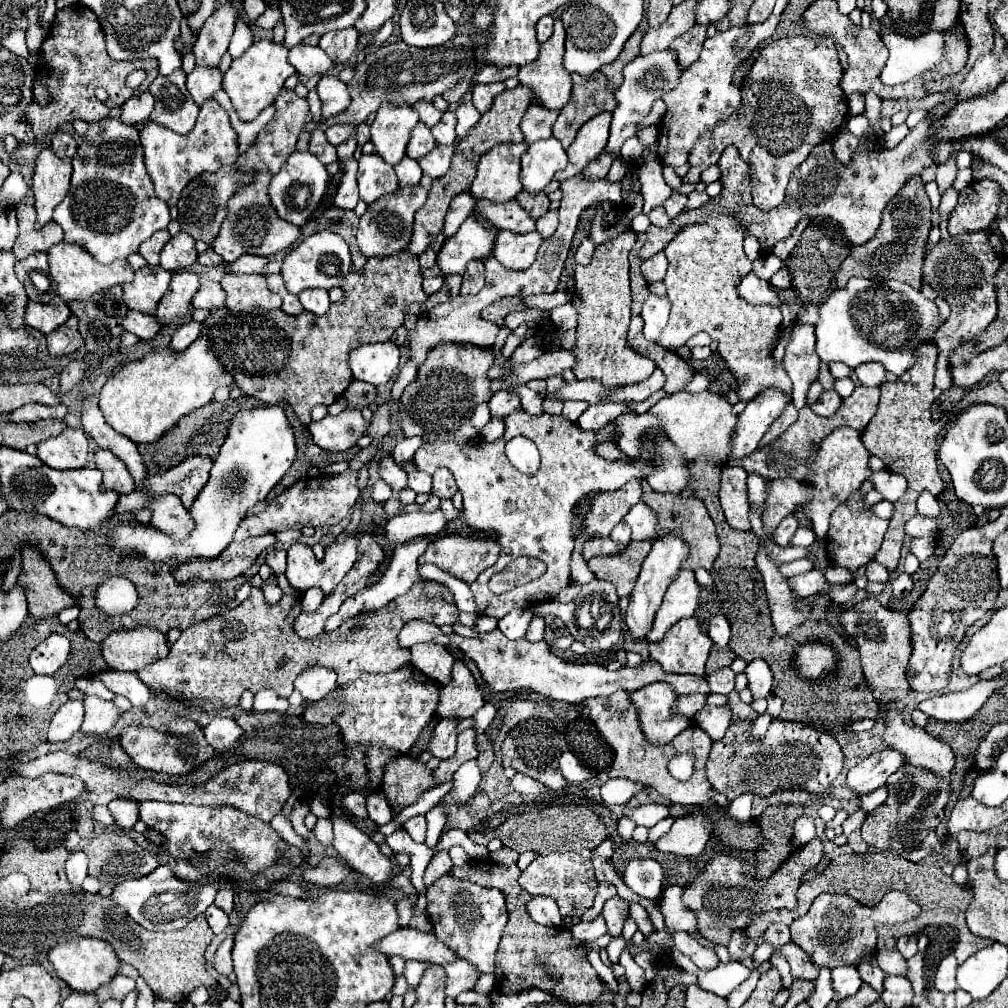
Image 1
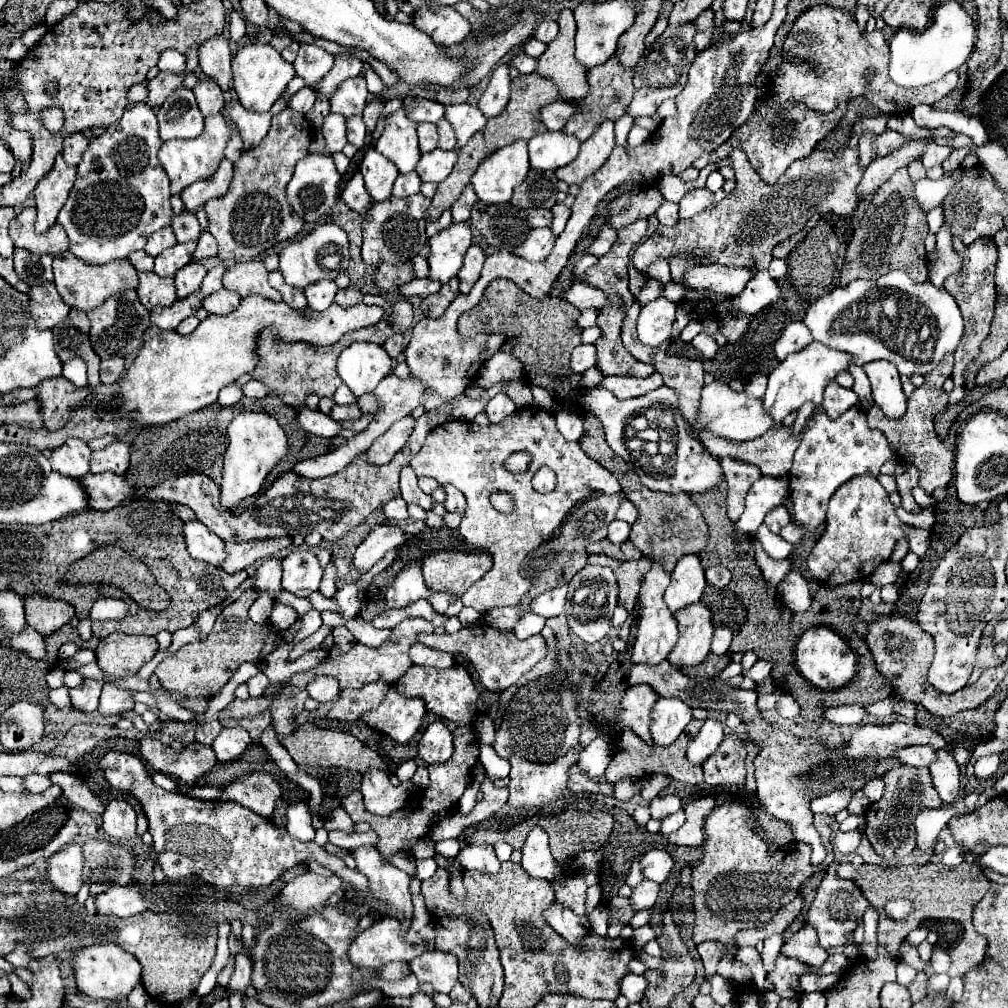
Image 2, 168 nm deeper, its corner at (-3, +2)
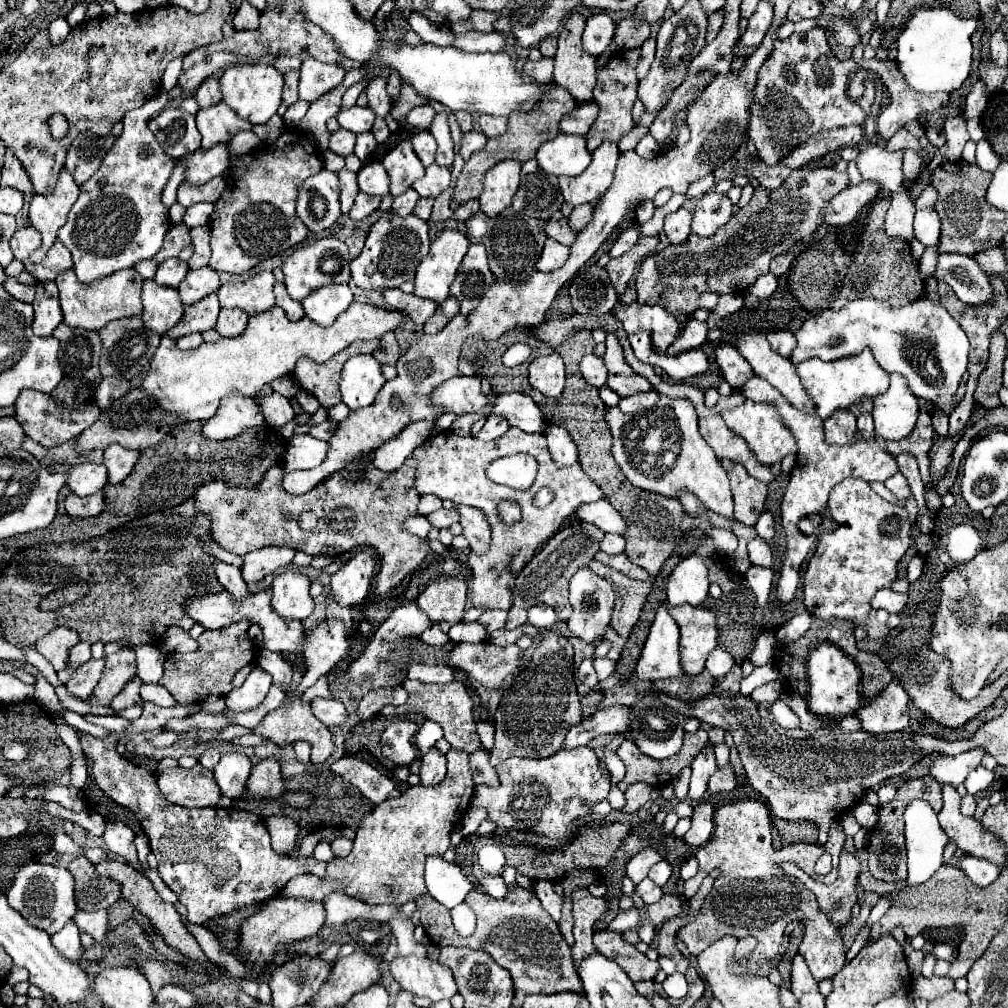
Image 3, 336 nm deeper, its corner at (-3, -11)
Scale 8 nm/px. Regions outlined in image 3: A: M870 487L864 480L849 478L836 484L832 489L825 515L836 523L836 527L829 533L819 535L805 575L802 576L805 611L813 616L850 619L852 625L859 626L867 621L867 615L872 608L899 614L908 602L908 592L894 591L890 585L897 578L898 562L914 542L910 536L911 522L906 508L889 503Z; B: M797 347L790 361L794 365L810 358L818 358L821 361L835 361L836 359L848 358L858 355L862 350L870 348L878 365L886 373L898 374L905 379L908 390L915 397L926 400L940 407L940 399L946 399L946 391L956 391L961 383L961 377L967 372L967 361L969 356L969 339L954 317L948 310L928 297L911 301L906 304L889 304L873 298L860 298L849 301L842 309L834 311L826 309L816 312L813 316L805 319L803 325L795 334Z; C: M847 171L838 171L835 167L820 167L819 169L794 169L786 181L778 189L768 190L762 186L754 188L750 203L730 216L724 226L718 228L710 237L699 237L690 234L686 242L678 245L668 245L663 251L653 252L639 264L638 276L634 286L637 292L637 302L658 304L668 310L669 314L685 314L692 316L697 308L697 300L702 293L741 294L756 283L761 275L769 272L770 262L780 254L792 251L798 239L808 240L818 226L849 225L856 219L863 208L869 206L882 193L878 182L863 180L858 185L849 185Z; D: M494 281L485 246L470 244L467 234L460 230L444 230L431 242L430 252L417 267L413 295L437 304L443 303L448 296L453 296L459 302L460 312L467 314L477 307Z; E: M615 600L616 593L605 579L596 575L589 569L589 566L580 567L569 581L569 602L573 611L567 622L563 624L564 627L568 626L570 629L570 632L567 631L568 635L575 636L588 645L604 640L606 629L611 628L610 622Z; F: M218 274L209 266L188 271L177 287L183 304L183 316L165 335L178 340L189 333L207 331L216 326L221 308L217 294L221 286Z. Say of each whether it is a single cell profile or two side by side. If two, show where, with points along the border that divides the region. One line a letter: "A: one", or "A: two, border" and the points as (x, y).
A: two, border (889, 588), (882, 587), (870, 599), (872, 607)
B: one
C: two, border (849, 185), (836, 194), (822, 208), (823, 223)
D: two, border (470, 244), (449, 286), (449, 295)
E: one
F: two, border (216, 292), (210, 292), (199, 300), (183, 306)

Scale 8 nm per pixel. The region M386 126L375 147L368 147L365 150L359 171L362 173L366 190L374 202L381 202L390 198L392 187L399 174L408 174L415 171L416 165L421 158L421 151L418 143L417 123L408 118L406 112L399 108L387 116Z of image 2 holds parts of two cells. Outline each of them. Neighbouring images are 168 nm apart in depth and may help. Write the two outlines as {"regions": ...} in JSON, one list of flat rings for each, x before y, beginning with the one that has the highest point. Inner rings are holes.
{"regions":[[[402,108,387,116,385,122,382,135,375,144,376,151,391,160,399,174,415,171,421,158,417,123,408,118]],[[371,146,366,148,361,162,359,171,373,201,388,200,399,175,396,165]]]}

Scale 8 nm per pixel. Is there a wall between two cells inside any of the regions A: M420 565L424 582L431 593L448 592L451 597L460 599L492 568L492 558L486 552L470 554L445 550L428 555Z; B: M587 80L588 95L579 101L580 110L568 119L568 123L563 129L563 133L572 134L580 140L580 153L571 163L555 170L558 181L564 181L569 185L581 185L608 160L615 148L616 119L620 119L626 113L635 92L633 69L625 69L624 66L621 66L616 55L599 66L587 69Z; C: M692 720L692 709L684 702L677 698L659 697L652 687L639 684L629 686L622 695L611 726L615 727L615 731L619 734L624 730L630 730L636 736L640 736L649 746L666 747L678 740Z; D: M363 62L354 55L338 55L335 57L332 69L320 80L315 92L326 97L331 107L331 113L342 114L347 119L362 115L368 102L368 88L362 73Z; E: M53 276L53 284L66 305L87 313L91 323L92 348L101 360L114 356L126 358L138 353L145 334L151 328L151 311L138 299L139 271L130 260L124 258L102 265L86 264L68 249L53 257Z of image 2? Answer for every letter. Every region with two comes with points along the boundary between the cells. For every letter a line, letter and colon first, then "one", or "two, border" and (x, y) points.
A: one
B: two, border (614, 122), (609, 118), (606, 119), (581, 143)
C: two, border (658, 696), (650, 712), (649, 729), (654, 744)
D: two, border (360, 75), (358, 74), (346, 79), (332, 94), (329, 101)
E: two, border (135, 290), (125, 289), (116, 292), (87, 313)

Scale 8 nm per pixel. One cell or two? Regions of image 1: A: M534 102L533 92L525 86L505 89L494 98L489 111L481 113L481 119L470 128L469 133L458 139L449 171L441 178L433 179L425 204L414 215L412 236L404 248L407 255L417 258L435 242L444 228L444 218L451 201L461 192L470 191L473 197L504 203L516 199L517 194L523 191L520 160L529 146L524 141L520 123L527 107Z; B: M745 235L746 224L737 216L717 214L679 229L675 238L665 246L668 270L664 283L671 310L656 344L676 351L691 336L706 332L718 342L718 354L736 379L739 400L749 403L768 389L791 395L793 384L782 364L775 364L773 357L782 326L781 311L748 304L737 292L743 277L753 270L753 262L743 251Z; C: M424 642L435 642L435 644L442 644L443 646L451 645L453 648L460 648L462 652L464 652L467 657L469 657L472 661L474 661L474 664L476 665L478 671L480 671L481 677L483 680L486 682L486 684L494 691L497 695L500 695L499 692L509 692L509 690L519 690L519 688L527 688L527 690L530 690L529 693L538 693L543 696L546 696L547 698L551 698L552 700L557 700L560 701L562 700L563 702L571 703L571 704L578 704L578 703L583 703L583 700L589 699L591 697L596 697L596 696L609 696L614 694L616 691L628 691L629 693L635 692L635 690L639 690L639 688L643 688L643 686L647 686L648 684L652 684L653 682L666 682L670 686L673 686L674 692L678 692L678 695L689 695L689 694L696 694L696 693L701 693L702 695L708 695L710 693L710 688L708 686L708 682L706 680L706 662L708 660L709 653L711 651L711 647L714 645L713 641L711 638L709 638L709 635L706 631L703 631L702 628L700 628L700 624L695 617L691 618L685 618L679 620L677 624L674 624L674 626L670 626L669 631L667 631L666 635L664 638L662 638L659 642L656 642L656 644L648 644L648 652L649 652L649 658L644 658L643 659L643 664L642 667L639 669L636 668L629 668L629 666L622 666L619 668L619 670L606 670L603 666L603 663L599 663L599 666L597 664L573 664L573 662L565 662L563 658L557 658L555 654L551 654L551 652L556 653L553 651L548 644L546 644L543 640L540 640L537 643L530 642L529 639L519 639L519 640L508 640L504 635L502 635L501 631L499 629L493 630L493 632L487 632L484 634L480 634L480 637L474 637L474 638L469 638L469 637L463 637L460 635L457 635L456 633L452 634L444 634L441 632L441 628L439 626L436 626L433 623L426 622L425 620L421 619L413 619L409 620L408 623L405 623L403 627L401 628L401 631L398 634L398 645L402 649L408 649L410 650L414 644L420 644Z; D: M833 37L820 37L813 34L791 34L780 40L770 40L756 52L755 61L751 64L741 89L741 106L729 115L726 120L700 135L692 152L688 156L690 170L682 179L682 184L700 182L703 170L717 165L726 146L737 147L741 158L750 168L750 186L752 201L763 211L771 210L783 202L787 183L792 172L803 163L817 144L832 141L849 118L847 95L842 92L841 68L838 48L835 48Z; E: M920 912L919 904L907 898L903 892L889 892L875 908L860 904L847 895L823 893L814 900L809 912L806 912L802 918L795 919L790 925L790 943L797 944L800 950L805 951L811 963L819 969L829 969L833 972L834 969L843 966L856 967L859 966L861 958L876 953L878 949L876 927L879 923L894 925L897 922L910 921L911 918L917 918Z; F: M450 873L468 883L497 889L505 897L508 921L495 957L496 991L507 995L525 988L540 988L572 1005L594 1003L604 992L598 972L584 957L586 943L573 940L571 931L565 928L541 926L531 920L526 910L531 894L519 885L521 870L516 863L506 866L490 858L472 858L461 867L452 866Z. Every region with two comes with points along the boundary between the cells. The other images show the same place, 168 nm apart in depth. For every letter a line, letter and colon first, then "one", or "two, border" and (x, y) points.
A: two, border (523, 141), (498, 143), (491, 147), (476, 164), (475, 175), (470, 183), (470, 190)
B: one
C: two, border (649, 659), (653, 659), (664, 671), (689, 673), (705, 677)
D: one
E: one
F: one

